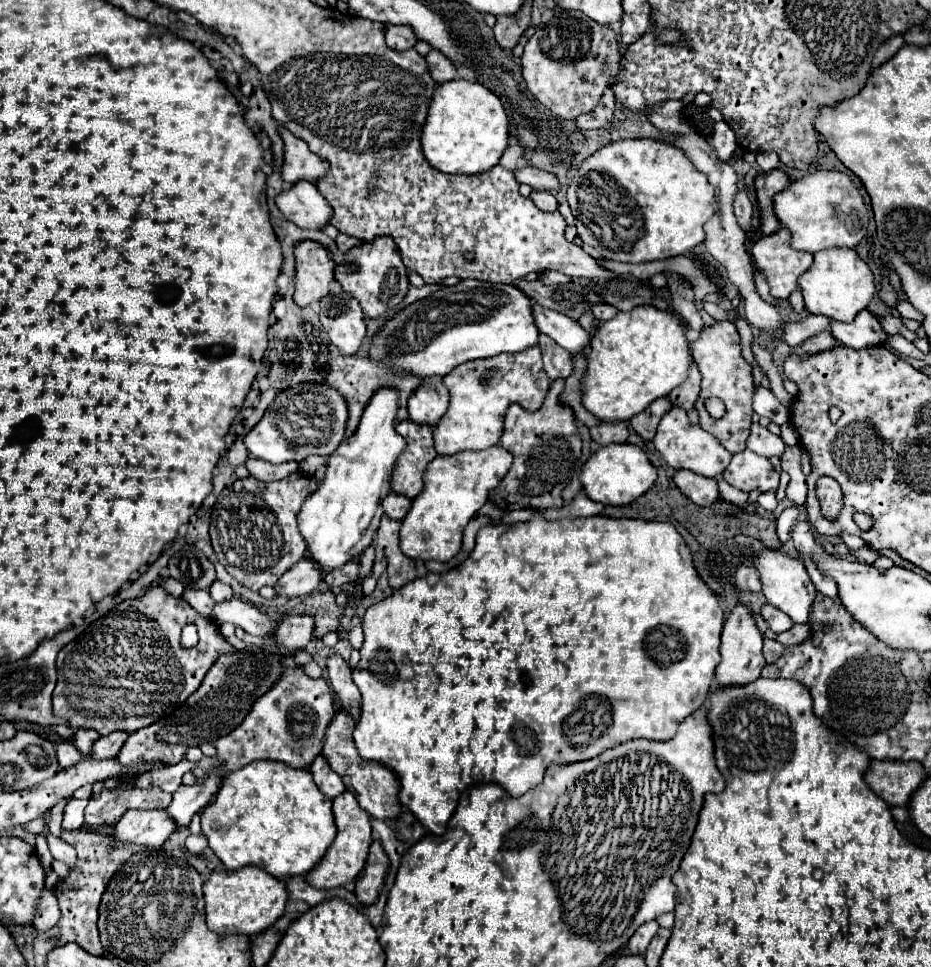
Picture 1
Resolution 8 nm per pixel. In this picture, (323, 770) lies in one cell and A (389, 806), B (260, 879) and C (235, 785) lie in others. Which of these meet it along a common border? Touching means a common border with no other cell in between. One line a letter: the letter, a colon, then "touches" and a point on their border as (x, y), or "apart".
A: touches (334, 771)
B: apart
C: touches (317, 786)

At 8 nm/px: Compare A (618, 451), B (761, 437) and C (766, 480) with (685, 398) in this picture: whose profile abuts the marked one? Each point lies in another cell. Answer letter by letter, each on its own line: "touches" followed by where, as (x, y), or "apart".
A: apart
B: apart
C: apart

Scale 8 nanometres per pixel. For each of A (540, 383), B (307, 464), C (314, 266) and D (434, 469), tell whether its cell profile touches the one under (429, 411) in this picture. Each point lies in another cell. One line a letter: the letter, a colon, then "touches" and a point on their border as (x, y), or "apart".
A: touches (448, 404)
B: apart
C: apart
D: apart

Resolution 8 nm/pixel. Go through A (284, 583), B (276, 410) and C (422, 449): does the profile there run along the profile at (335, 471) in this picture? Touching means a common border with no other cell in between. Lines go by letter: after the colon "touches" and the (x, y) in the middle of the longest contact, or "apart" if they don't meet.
A: touches (314, 565)
B: touches (337, 447)
C: touches (401, 437)

